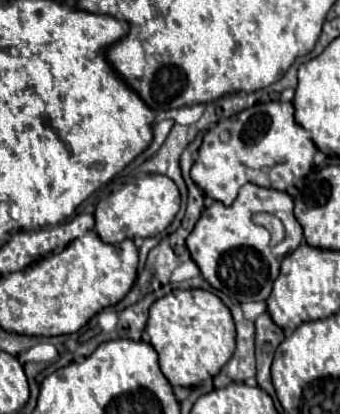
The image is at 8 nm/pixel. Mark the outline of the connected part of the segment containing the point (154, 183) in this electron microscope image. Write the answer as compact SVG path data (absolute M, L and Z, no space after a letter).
M147 174L145 178L125 184L119 192L97 202L95 232L105 244L117 244L125 238L147 238L161 234L179 212L179 190L175 182L163 174Z

